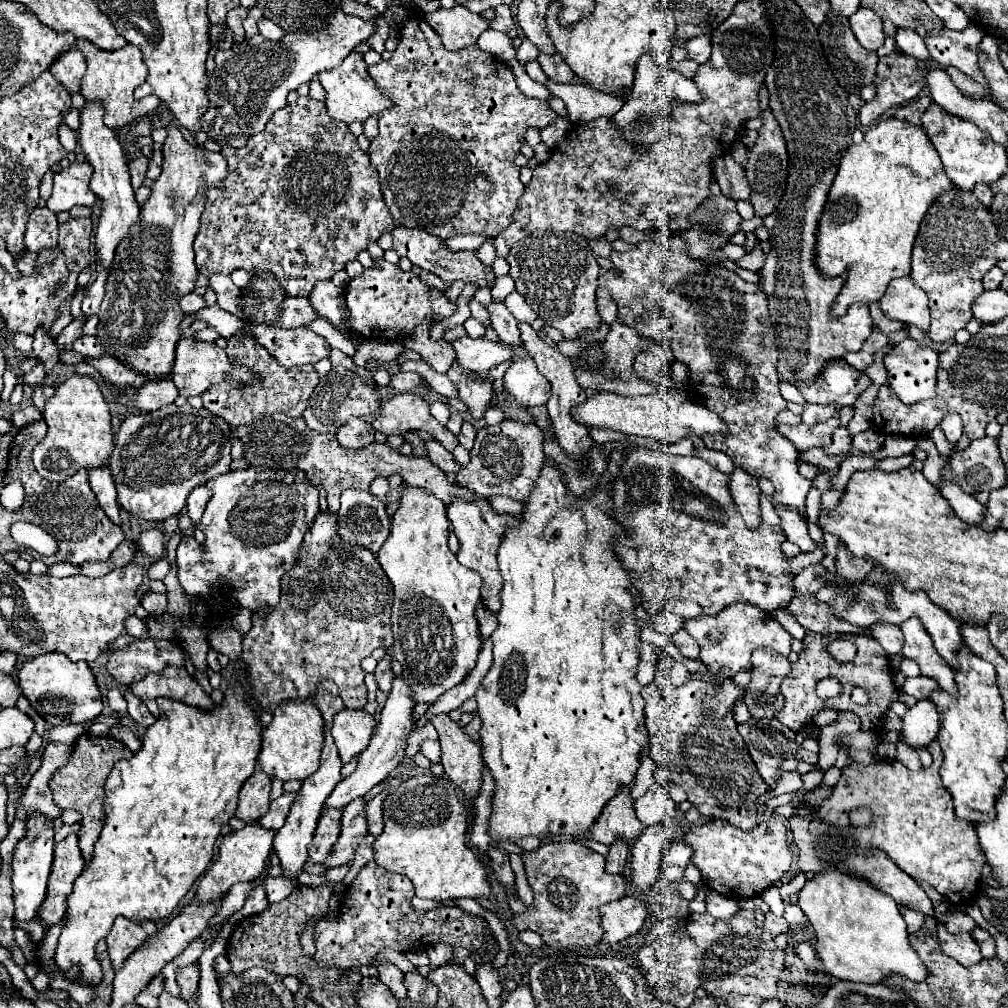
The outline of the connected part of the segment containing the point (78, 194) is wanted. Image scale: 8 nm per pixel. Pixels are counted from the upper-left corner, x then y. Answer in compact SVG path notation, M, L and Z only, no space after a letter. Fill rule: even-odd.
M71 162L69 168L53 176L53 192L47 208L55 214L69 212L73 206L93 206L97 196L89 188L93 168L89 162Z

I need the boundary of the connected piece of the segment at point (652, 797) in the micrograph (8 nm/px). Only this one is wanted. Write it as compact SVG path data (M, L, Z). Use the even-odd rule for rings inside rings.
M655 784L651 790L647 790L641 798L635 800L635 812L637 818L645 824L659 824L661 820L665 820L665 800L669 798L669 792L665 786Z

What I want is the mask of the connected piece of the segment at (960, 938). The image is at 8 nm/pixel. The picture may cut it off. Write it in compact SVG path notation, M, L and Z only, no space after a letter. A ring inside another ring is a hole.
M939 924L939 946L963 966L973 966L983 958L981 952L977 952L977 942L969 934L949 934L943 924Z

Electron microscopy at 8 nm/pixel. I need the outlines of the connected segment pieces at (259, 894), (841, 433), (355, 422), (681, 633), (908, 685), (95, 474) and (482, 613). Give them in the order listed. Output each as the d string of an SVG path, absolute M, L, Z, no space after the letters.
M261 884L261 886L257 886L257 888L253 890L253 894L247 898L245 906L229 918L229 922L233 926L234 924L237 924L239 920L242 920L242 918L252 916L253 914L259 914L261 913L261 910L265 910L265 908L269 906L267 896L265 896L265 892L263 892L263 890L265 890L265 888L263 888L263 884Z
M839 426L833 432L832 444L829 448L825 448L825 454L849 454L852 447L852 436L846 427Z
M353 418L337 432L337 440L343 448L365 448L375 442L375 430L369 422Z
M677 630L675 636L673 636L673 642L675 642L677 650L681 652L681 656L685 656L685 658L699 658L697 642L685 630Z
M917 676L917 678L907 678L903 684L903 692L907 692L909 696L913 696L915 700L927 700L929 694L937 688L935 680L929 680L925 676Z
M93 468L93 472L89 472L89 484L91 484L93 492L97 494L97 500L99 500L101 508L105 510L105 514L109 516L109 520L113 524L121 526L117 492L115 492L115 484L109 476L109 468L97 468L97 470Z
M483 604L477 606L477 620L481 624L481 638L487 638L493 634L493 630L497 628L497 618L495 614L491 614Z

